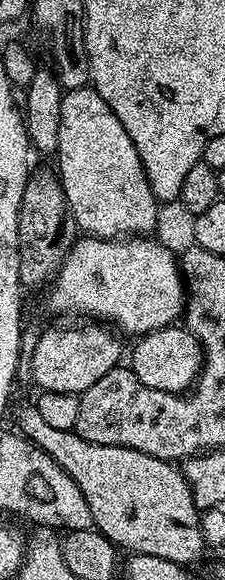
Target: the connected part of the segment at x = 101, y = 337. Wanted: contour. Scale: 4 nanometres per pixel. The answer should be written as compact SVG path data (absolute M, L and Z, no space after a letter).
M96 320L84 325L88 326L52 326L41 333L38 348L34 348L32 365L32 382L40 385L41 391L79 396L86 388L90 388L90 384L102 380L106 372L121 365L117 331Z

